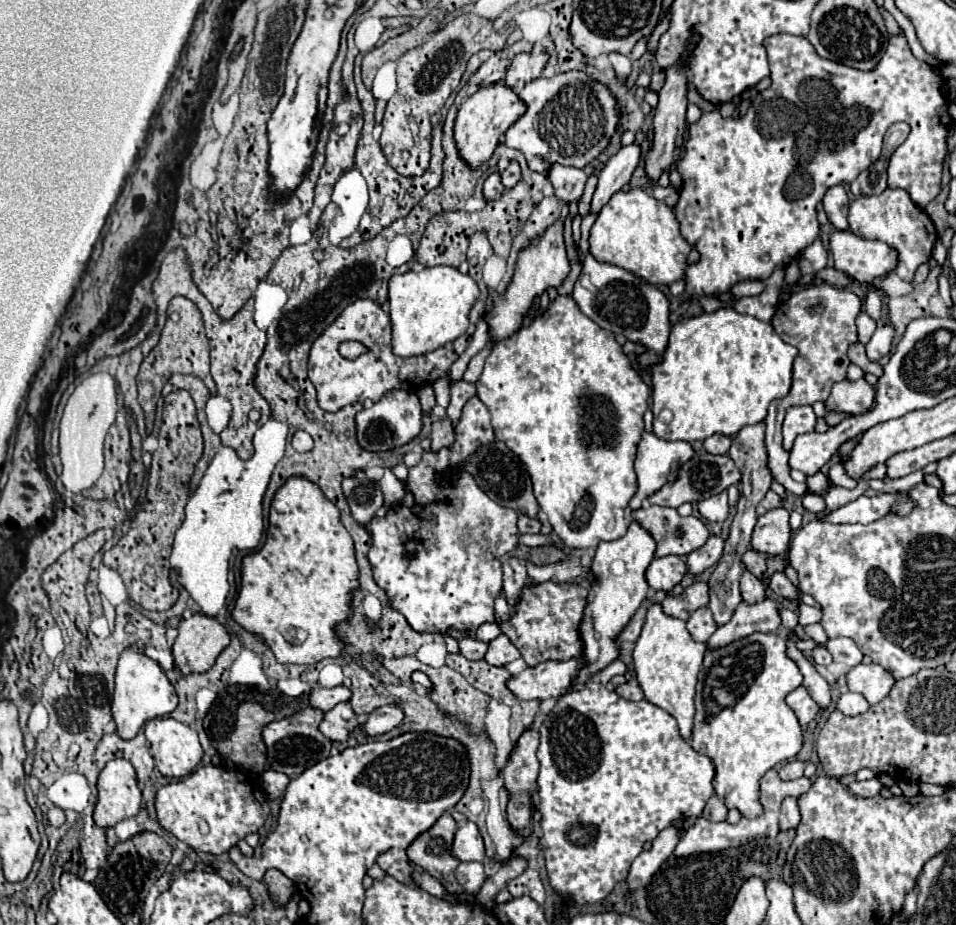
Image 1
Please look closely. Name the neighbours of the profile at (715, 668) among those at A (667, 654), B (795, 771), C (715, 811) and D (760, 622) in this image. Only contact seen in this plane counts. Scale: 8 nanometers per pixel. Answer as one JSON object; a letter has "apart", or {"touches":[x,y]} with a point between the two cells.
{"A":{"touches":[694,695]},"B":{"touches":[786,761]},"C":{"touches":[722,801]},"D":{"touches":[741,638]}}

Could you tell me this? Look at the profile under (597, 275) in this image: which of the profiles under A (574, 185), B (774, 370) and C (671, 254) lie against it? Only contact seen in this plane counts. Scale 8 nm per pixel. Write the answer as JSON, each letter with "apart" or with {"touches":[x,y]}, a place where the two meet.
{"A":"apart","B":{"touches":[664,350]},"C":{"touches":[626,270]}}

